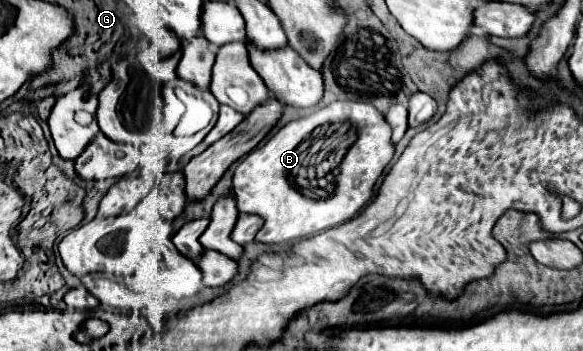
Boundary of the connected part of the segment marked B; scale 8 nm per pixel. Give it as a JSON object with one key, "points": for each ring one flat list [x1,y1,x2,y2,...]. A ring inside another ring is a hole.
{"points":[[334,101,328,107,322,107,308,117,290,121,278,129,260,149,248,153,234,171,238,211,256,213,264,219,264,227,258,231,256,241,278,245,292,239,310,237,352,219,362,207,370,203,374,185,384,175,386,165,394,157,394,143,404,137,406,129,408,109,404,105,392,105,384,119,384,115,374,105,362,101]]}

